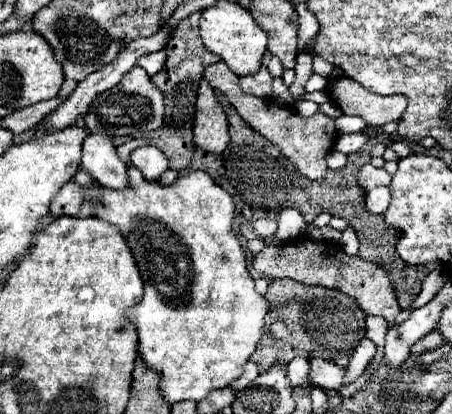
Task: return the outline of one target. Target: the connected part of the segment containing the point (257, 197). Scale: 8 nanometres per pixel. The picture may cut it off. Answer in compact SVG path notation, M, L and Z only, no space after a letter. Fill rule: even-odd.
M217 92L217 98L219 98L221 106L225 108L225 112L229 116L229 126L231 126L231 130L229 130L231 144L223 152L223 166L225 166L227 180L233 184L233 188L237 190L241 200L245 204L249 204L253 210L281 212L285 208L295 208L303 214L307 224L313 222L313 218L321 212L329 212L331 216L347 220L347 224L355 230L355 234L359 238L359 244L361 244L359 256L383 266L391 278L391 284L395 286L399 306L403 310L413 310L411 300L417 298L419 286L431 270L427 266L407 266L399 258L399 254L395 250L397 232L393 228L389 228L381 216L369 214L365 210L365 190L357 184L355 176L351 176L351 174L347 176L347 172L357 172L357 156L371 156L369 146L365 146L363 152L351 154L347 160L347 166L343 166L339 170L327 170L323 180L319 180L319 182L309 180L283 156L283 152L275 144L271 144L267 138L263 138L259 132L255 132L249 124L245 124L243 118L235 112L235 108L227 102L227 98L221 92Z

